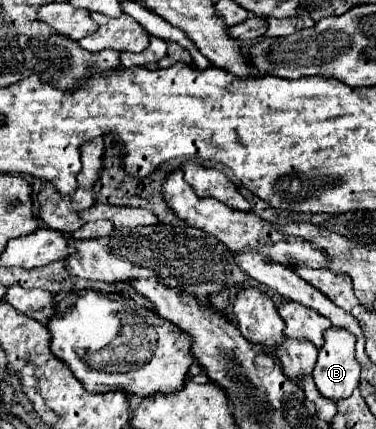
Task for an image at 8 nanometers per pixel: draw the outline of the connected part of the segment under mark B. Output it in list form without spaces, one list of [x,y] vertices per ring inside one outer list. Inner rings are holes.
[[[330,327],[324,333],[324,345],[314,367],[318,391],[332,401],[344,399],[360,383],[360,363],[354,357],[356,339],[342,327]]]

